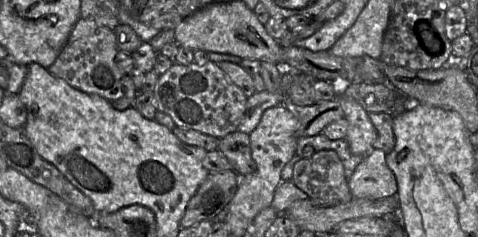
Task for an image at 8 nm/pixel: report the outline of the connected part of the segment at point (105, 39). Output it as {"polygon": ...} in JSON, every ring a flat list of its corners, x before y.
{"polygon":[[80,18,57,59,47,69,52,75,85,93,99,95,110,102,120,98,134,101,138,90,131,77,117,67,115,57,118,51,116,35,112,29,98,25,94,20]]}

